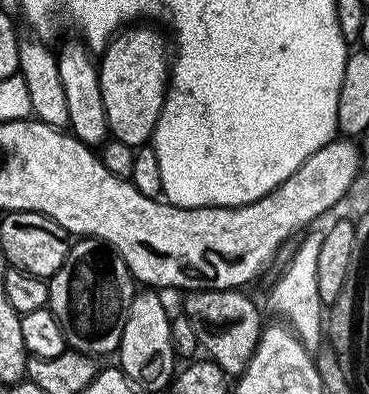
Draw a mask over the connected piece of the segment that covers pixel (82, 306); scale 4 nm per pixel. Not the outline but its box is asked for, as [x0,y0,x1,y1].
[48,240,136,359]

